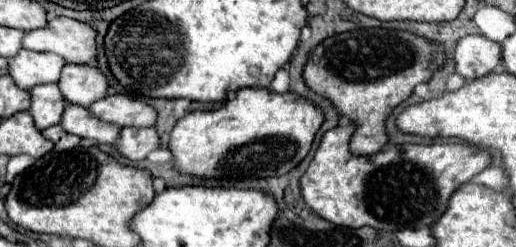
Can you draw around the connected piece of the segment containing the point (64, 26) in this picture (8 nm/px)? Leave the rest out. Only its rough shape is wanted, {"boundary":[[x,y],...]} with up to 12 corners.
{"boundary":[[54,17],[28,31],[22,47],[56,53],[66,63],[92,63],[90,25]]}

